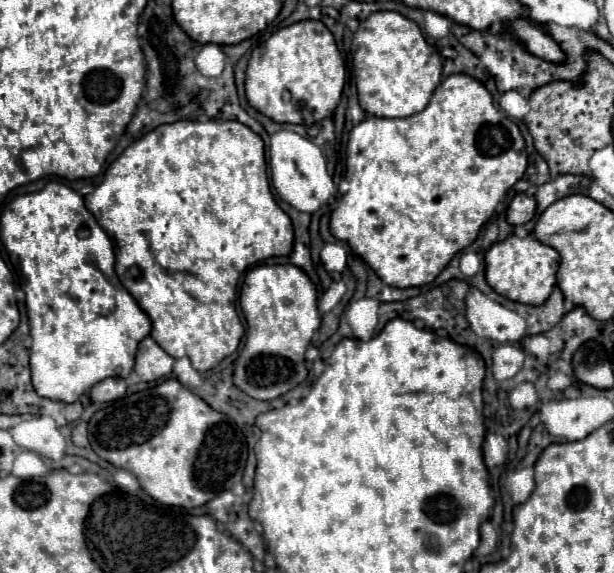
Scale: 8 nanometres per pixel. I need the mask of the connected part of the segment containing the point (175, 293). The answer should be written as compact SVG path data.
M179 120L173 124L161 124L155 130L141 136L137 142L133 142L105 172L103 182L97 186L89 196L85 196L87 208L97 218L99 226L109 234L113 248L115 248L115 272L121 280L121 284L131 292L131 296L137 300L137 304L147 312L147 316L153 322L151 338L163 348L173 354L173 358L187 356L195 370L207 372L215 368L225 356L233 354L244 336L245 330L239 322L239 316L235 307L237 300L237 287L239 278L245 274L255 262L261 262L271 256L287 256L293 250L293 224L291 218L279 208L271 194L269 178L267 178L267 162L265 162L265 148L263 140L245 124L237 120L209 120L209 122L197 122L197 120Z

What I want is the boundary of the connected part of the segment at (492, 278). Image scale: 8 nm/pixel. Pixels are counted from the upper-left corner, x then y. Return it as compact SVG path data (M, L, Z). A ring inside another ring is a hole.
M515 234L507 236L501 242L495 242L485 254L485 276L487 284L501 296L521 302L539 306L543 304L555 286L555 274L559 268L559 252L533 236L519 238Z

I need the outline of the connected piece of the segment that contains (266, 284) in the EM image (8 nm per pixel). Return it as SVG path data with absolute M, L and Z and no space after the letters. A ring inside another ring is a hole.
M293 264L255 266L247 272L239 304L247 320L247 340L235 364L235 386L251 398L273 400L307 378L305 350L321 326L317 310L317 288L309 276Z

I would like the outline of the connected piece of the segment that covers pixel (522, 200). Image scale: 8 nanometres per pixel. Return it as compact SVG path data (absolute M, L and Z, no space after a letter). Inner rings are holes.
M517 194L507 208L507 222L513 226L527 224L535 216L535 208L537 208L537 202L533 196Z

